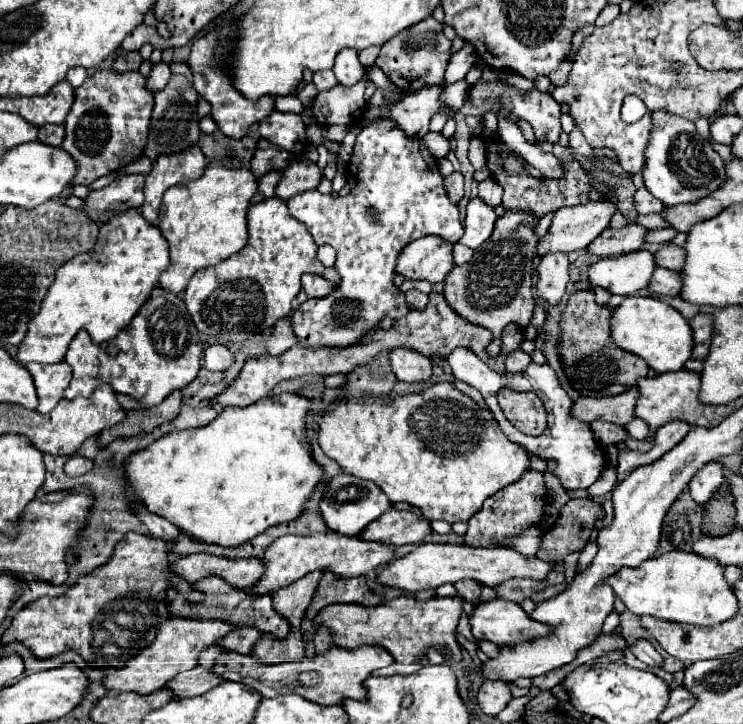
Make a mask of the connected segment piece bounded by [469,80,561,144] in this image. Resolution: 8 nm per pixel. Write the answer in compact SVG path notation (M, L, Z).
M477 82L471 90L469 90L469 96L471 100L477 104L477 106L485 106L489 110L507 110L511 116L515 118L523 118L527 120L531 126L533 126L533 132L535 132L535 138L537 142L549 142L549 144L555 144L559 142L559 132L561 132L561 106L553 100L553 96L549 92L535 92L535 90L517 90L517 88L511 88L511 86L505 86L501 82Z

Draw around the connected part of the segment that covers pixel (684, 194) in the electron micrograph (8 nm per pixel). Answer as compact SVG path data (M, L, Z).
M667 112L651 114L653 128L649 136L649 144L645 148L645 164L643 164L643 184L645 188L659 198L667 208L687 202L697 202L711 192L715 192L725 178L725 162L709 142L697 134L695 124L687 118L679 118Z

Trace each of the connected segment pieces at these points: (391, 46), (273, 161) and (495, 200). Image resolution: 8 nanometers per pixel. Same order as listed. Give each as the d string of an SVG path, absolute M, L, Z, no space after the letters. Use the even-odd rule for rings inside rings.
M427 16L425 20L417 22L415 26L409 26L407 30L395 34L395 38L385 42L381 46L377 66L401 92L407 94L411 90L421 90L423 86L443 84L443 74L451 56L449 48L451 48L451 40L445 38L443 24L437 22L433 16Z
M259 140L257 144L257 150L255 150L255 156L251 160L251 172L255 178L261 178L263 174L267 172L281 172L287 168L289 164L289 152L281 150L279 146L267 142L267 140Z
M493 178L479 182L479 198L483 198L483 202L487 202L489 206L497 208L501 204L501 194L503 194L503 190Z

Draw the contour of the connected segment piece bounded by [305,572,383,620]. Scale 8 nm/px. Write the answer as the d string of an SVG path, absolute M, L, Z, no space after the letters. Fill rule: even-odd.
M323 572L319 586L313 594L313 600L307 608L305 618L313 618L321 608L329 604L361 604L361 606L375 606L383 602L377 594L369 592L365 586L365 578L335 578L331 572Z

